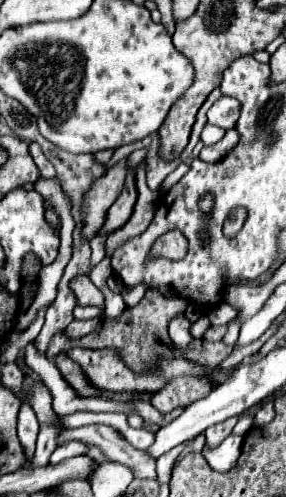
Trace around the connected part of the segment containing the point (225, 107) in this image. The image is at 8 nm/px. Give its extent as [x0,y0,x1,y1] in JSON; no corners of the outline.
[208,96,240,130]

